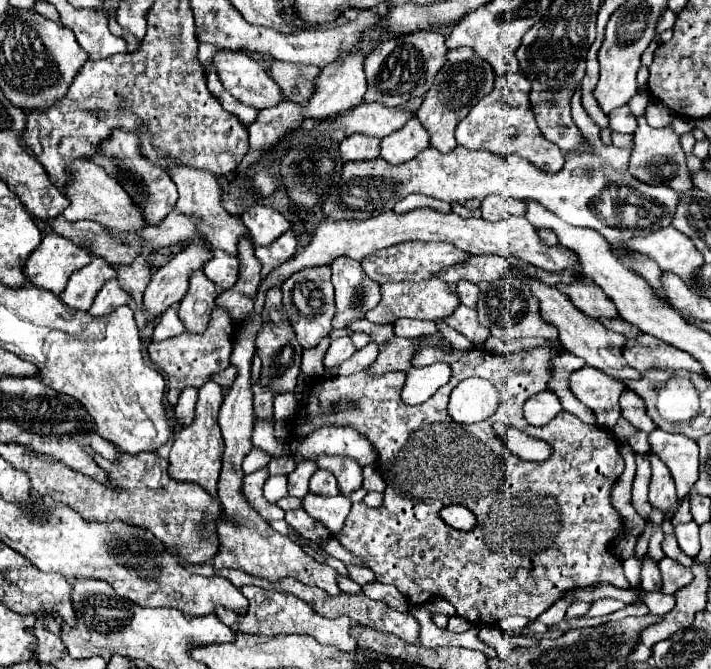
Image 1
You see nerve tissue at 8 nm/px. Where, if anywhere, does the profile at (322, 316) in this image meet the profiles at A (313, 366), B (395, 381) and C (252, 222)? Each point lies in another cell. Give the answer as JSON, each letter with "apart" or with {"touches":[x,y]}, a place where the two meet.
{"A":{"touches":[317,344]},"B":"apart","C":"apart"}

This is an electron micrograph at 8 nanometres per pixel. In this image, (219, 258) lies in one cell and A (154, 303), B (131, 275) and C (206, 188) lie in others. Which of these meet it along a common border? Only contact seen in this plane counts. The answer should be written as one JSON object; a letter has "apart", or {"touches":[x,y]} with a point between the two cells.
{"A":{"touches":[208,260]},"B":"apart","C":{"touches":[224,252]}}

